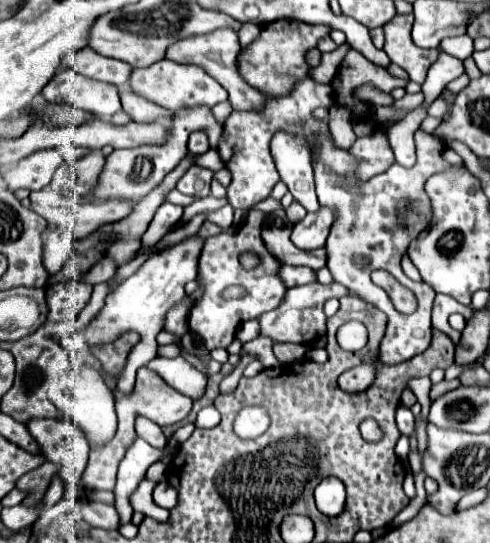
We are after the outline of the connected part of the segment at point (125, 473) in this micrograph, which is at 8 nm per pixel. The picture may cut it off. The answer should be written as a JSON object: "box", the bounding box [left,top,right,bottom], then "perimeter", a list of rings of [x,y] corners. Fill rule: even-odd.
{"box":[113,437,173,523],"perimeter":[[[137,437],[133,441],[133,445],[127,449],[125,457],[121,459],[113,493],[115,493],[115,509],[123,517],[123,523],[129,523],[131,515],[133,515],[133,507],[131,507],[129,497],[135,493],[139,483],[145,479],[145,471],[149,469],[149,465],[159,461],[163,455],[171,456],[173,452],[169,447],[163,451],[152,446],[149,447],[145,439]]]}

